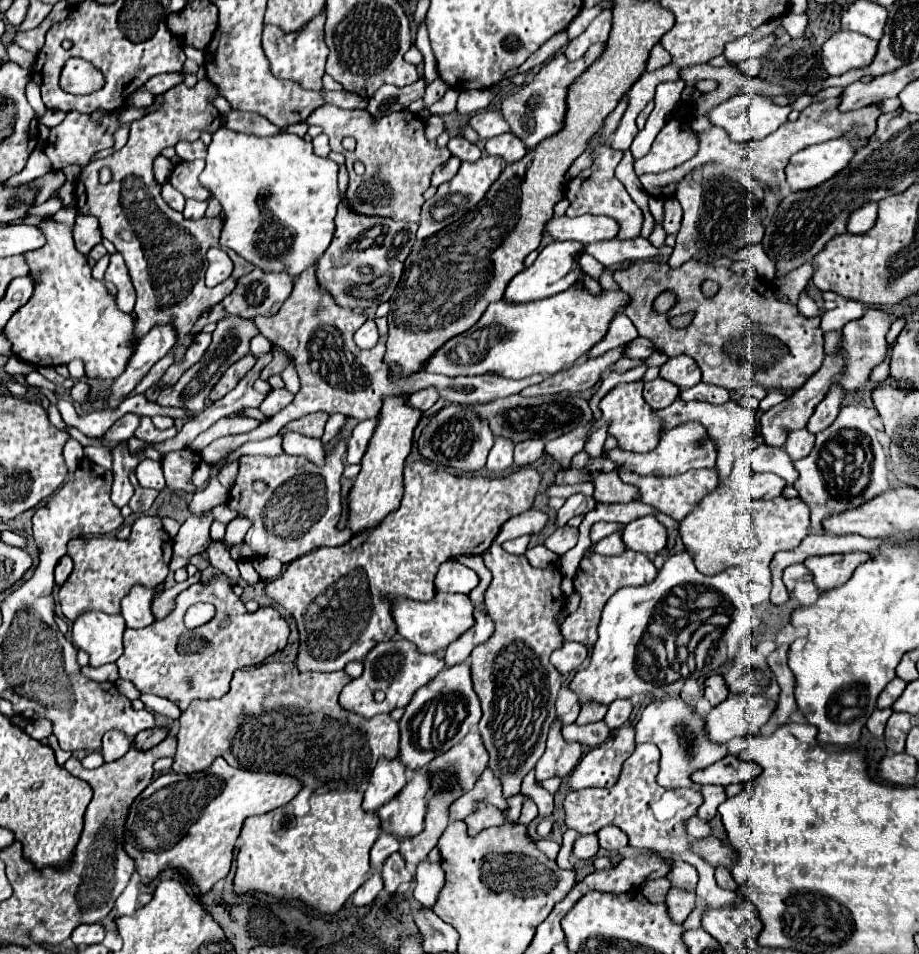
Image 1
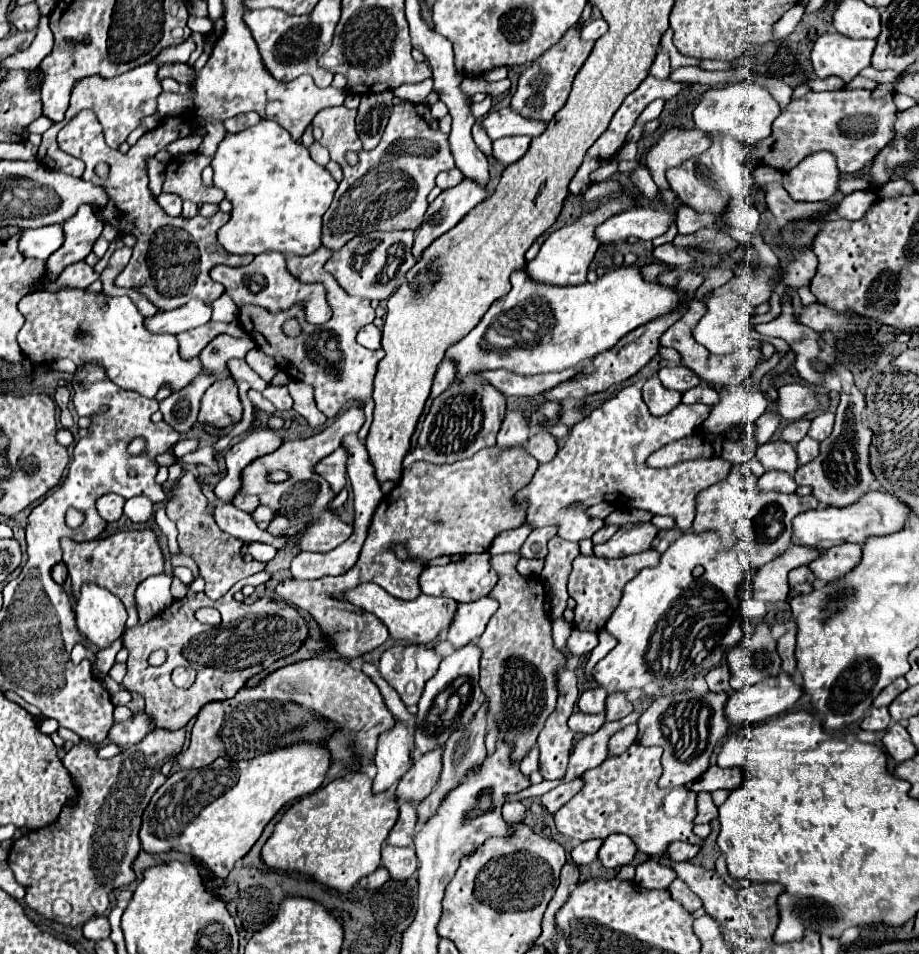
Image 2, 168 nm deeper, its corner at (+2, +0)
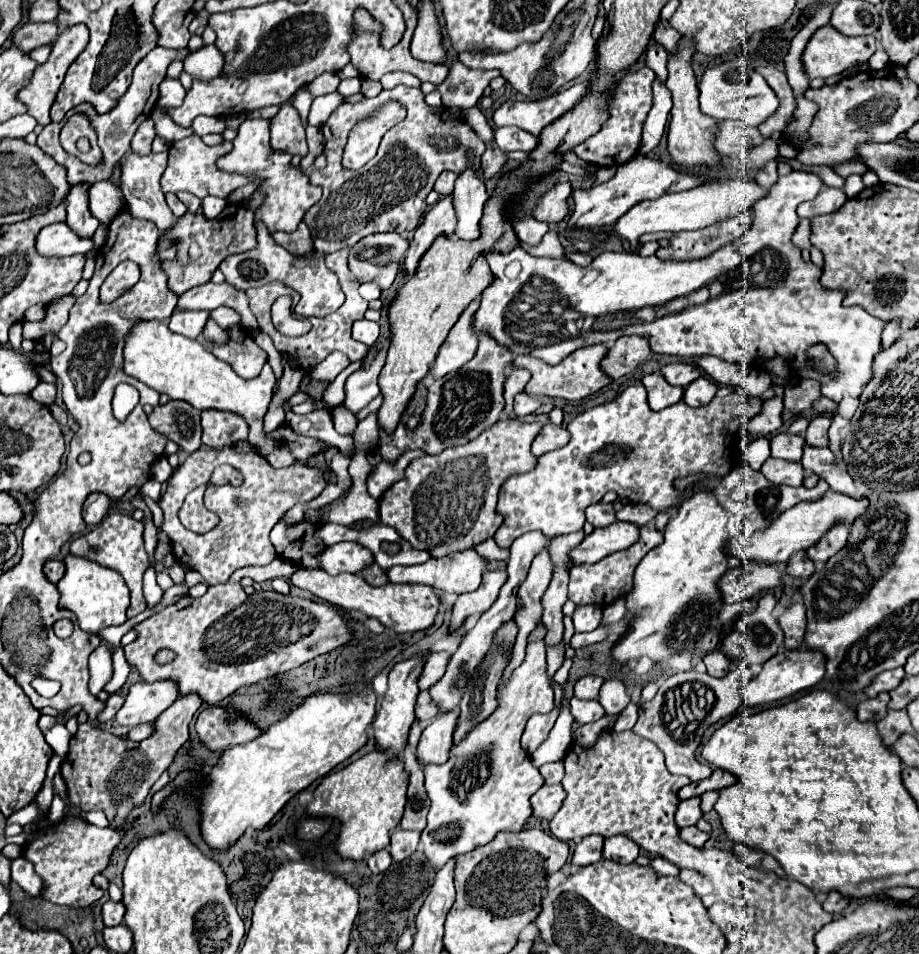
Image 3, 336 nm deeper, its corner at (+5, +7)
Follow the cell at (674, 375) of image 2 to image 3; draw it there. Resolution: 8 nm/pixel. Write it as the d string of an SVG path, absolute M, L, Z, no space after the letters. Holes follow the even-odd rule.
M675 362L675 364L667 364L661 368L661 374L665 376L665 380L671 386L689 386L693 380L697 380L701 376L699 368L691 362Z

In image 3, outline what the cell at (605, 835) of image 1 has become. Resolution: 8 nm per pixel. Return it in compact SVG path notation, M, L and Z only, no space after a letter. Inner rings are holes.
M613 836L613 838L605 840L605 844L603 844L603 858L605 860L629 864L629 862L635 862L637 854L639 854L637 844L633 844L633 840L629 840L627 836Z

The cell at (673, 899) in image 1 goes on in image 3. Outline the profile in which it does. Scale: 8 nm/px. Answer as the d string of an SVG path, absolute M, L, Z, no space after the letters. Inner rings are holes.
M681 870L679 878L681 878L685 884L689 884L689 886L695 890L697 896L705 896L705 894L711 894L711 892L713 892L711 882L709 882L705 876L701 876L701 874L693 872L693 870Z

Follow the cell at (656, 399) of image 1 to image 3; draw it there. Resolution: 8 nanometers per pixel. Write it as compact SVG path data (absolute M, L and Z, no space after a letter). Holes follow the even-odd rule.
M649 374L643 376L641 384L647 388L649 394L649 406L653 410L663 410L683 398L683 390L677 386L671 386L661 374Z

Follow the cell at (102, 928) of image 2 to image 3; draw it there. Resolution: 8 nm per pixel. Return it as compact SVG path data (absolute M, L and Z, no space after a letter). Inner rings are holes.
M105 902L101 908L101 916L103 916L103 924L105 926L119 926L123 922L123 914L125 914L125 906L123 902Z

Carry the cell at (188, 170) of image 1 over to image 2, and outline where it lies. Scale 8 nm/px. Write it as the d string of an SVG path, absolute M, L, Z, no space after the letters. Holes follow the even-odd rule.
M186 153L170 159L166 165L162 191L174 193L196 205L220 205L220 201L226 197L224 191L220 191L218 187L206 187L202 183L202 171L210 165L210 161L212 157L206 157L202 153Z

